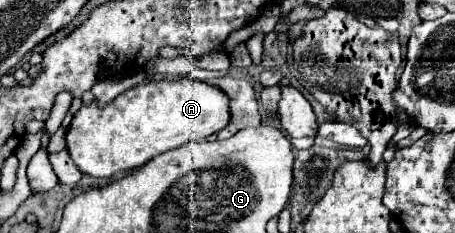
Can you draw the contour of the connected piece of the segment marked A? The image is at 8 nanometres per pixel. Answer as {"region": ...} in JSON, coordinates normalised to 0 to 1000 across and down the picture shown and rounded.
{"region":[[[382,339],[382,348],[356,348],[356,356],[312,356],[303,373],[290,373],[259,408],[242,451],[229,468],[215,459],[207,433],[202,451],[180,451],[180,468],[163,494],[149,571],[145,571],[145,631],[163,682],[163,700],[176,717],[180,742],[202,760],[251,760],[259,742],[277,742],[290,725],[312,717],[343,665],[396,631],[418,605],[440,605],[475,571],[475,554],[492,554],[505,511],[505,425],[497,399],[488,399],[479,373],[466,373],[457,356],[435,356],[426,339]]]}

